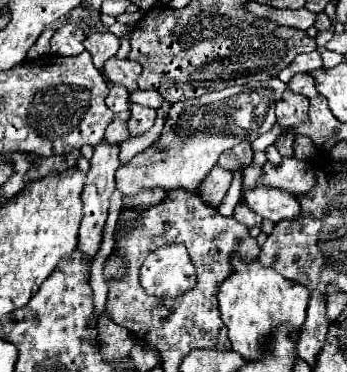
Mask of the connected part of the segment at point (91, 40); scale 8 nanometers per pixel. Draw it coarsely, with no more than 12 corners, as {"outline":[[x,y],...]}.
{"outline":[[97,32],[83,40],[93,64],[103,64],[117,54],[119,38],[111,32]]}

